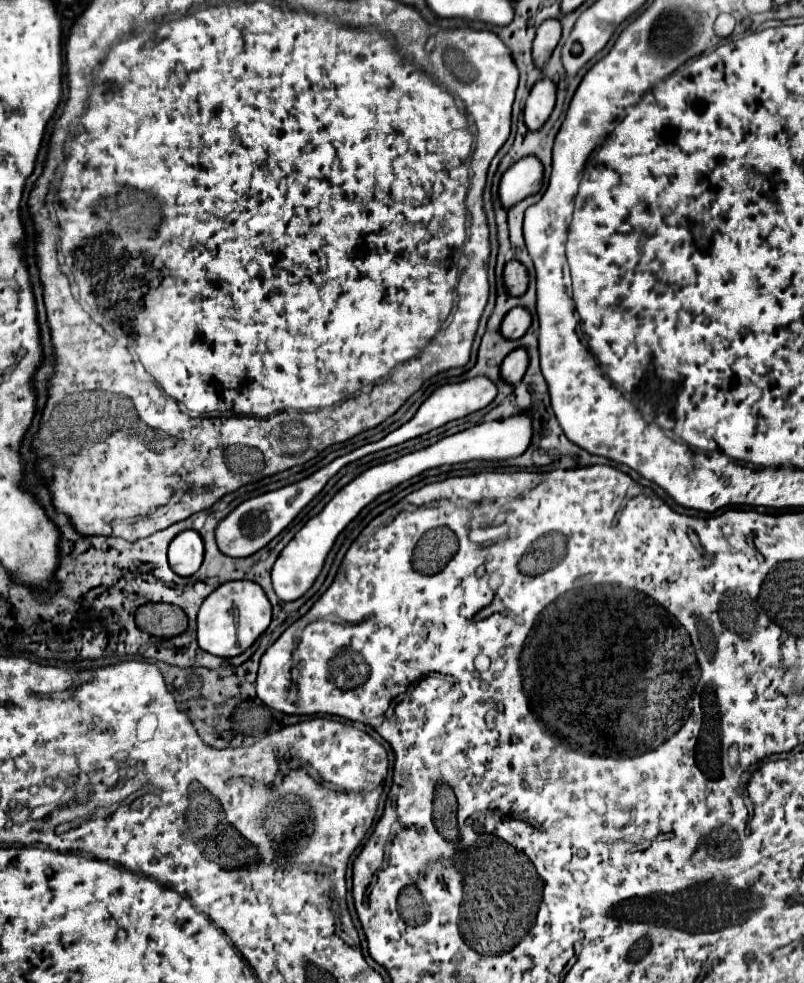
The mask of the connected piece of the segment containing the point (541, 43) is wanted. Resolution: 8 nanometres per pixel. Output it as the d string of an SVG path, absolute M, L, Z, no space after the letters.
M556 18L540 24L536 38L534 38L534 46L532 46L532 60L538 70L542 70L544 64L550 60L552 50L556 48L556 44L560 40L560 32L562 32L560 20L556 20Z

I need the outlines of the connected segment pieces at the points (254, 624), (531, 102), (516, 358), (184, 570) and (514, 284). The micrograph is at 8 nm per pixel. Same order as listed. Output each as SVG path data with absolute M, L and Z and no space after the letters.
M236 580L218 586L202 604L198 612L198 646L222 658L234 658L248 650L254 640L270 626L272 606L264 590L250 580Z
M540 80L528 94L524 108L524 124L530 132L542 128L542 124L550 118L556 102L556 86L550 80Z
M516 348L504 358L504 362L500 366L500 376L504 382L516 384L522 380L526 368L528 368L528 354L524 348Z
M184 530L172 540L168 548L168 562L178 576L192 576L194 572L198 572L202 560L204 544L202 536L196 530Z
M512 260L512 262L506 264L506 268L504 268L504 286L506 286L508 296L522 296L526 292L528 274L526 274L526 268L518 260Z

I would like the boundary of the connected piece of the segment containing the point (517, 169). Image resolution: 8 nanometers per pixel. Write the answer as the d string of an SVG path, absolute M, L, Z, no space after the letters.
M526 156L512 164L498 186L498 196L500 204L504 210L510 210L516 206L520 200L536 194L542 186L542 164L534 156Z

